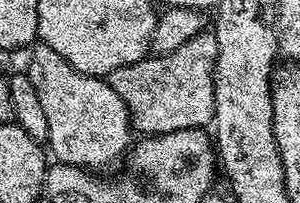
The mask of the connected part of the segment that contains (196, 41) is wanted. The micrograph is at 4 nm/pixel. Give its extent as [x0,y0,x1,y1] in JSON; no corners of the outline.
[106,32,217,136]

